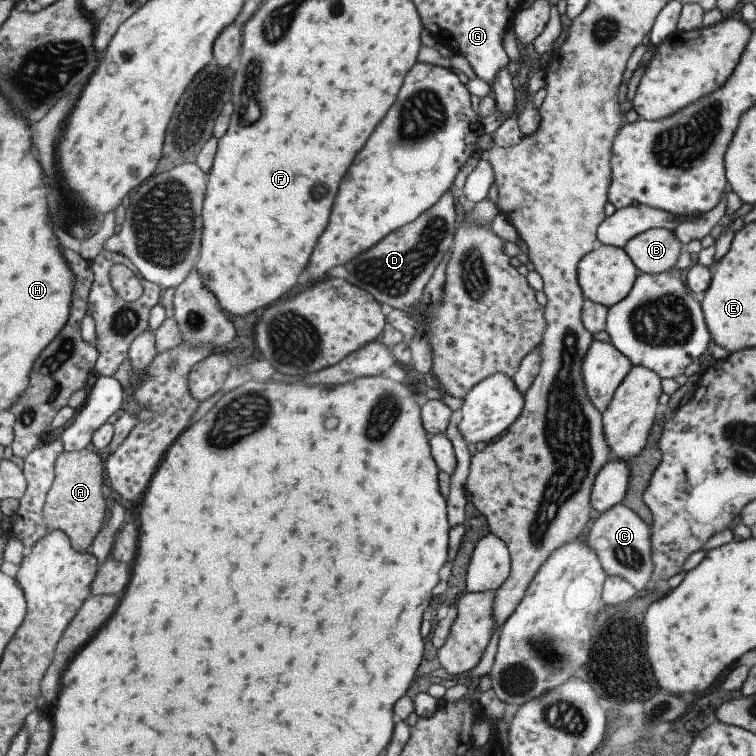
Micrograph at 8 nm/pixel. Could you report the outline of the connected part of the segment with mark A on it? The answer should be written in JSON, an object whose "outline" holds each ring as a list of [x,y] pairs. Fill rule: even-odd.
{"outline":[[[91,446],[71,452],[63,451],[55,463],[56,477],[46,498],[44,517],[50,531],[57,529],[66,532],[79,552],[85,552],[94,543],[107,520],[105,484],[105,464],[97,450]]]}

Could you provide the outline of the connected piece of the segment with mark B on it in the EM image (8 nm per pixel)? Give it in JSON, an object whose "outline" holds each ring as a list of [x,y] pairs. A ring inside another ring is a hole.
{"outline":[[[657,227],[632,236],[622,249],[637,270],[647,275],[659,275],[675,266],[681,245],[673,231]]]}

